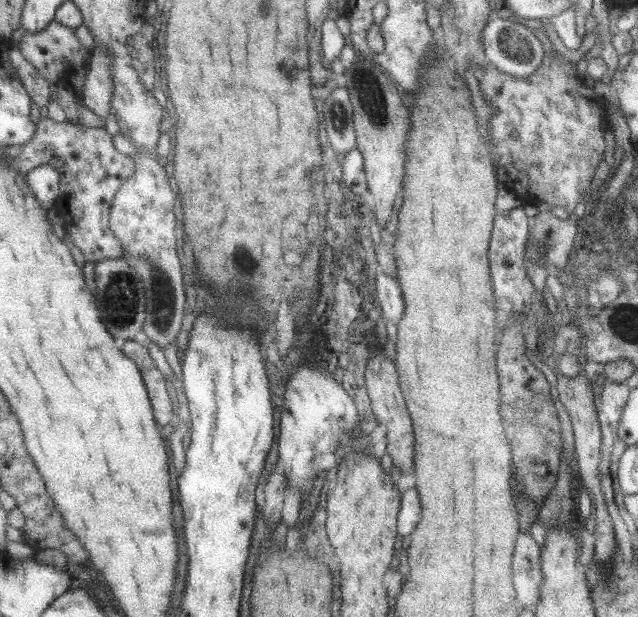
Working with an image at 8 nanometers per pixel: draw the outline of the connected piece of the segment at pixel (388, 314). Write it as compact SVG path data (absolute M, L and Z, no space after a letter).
M381 270L376 271L375 299L386 321L394 325L400 319L402 311L404 311L404 301L400 297L400 289L398 289L396 283L397 279L386 275Z

